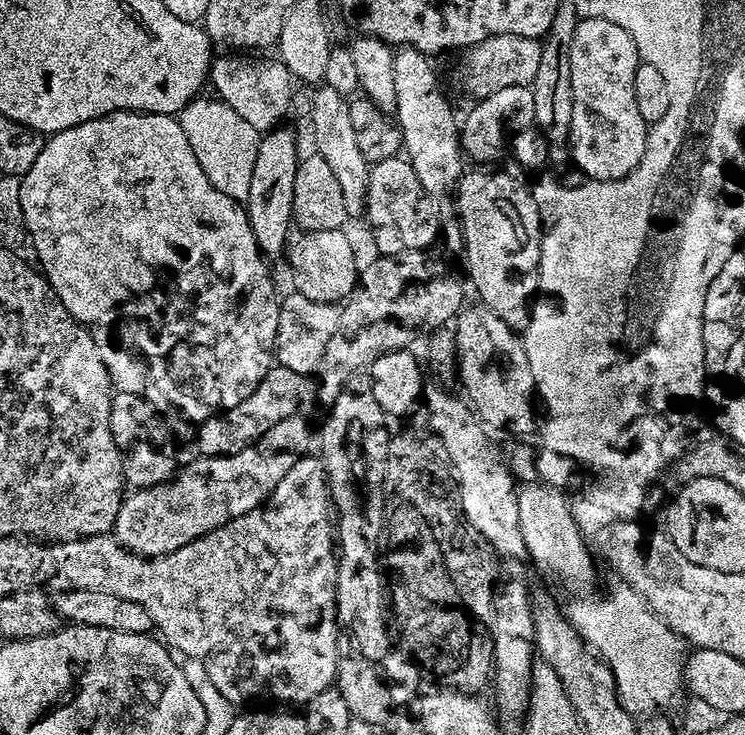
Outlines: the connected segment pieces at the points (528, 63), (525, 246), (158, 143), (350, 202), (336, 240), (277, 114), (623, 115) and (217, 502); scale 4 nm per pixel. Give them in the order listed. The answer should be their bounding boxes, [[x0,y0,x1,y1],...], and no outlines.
[[456,34,542,98],[454,171,544,330],[19,112,280,422],[312,86,370,218],[286,229,360,304],[209,54,294,134],[568,16,649,180],[114,414,314,556]]

